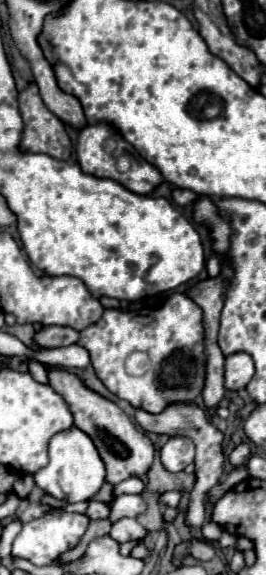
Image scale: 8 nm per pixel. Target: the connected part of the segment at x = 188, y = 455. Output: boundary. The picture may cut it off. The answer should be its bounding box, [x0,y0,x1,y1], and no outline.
[160,437,194,473]

